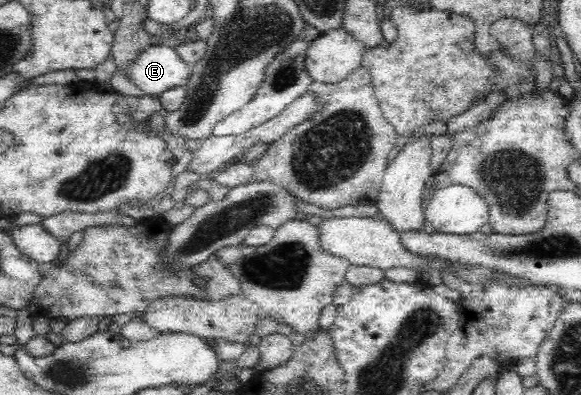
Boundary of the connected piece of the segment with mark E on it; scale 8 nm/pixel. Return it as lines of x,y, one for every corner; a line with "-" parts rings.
154,43
131,61
127,75
145,96
159,96
167,89
185,86
191,66
181,59
172,44

